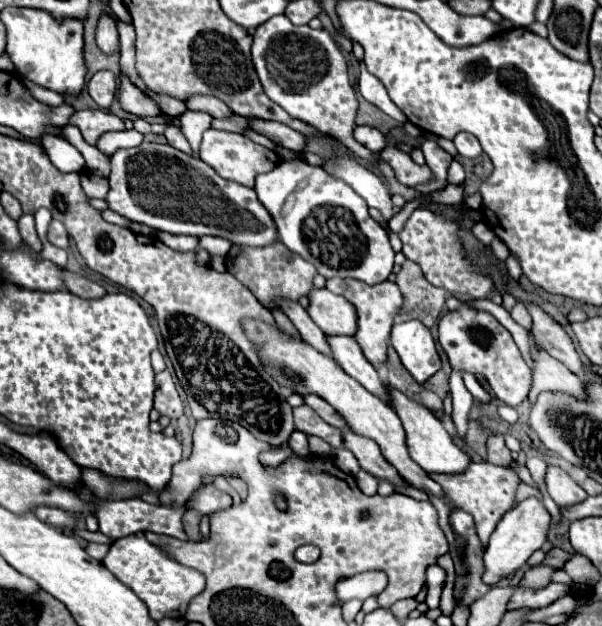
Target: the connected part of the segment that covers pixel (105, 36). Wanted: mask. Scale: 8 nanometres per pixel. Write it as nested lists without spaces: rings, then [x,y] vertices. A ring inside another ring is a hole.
[[[100,16],[98,20],[98,28],[96,28],[96,44],[104,54],[118,54],[120,52],[120,38],[118,38],[118,30],[116,24],[110,16]]]

